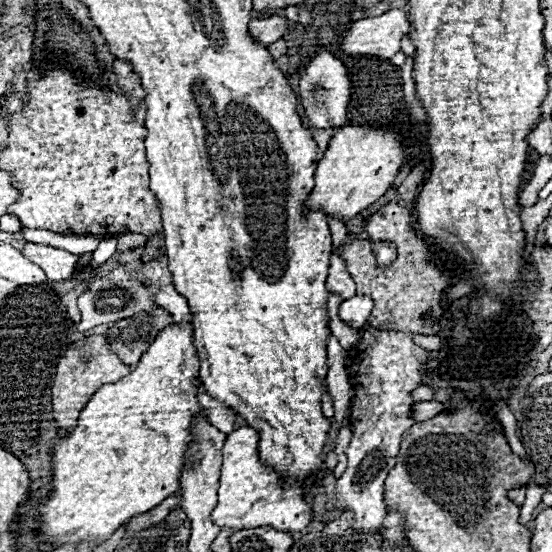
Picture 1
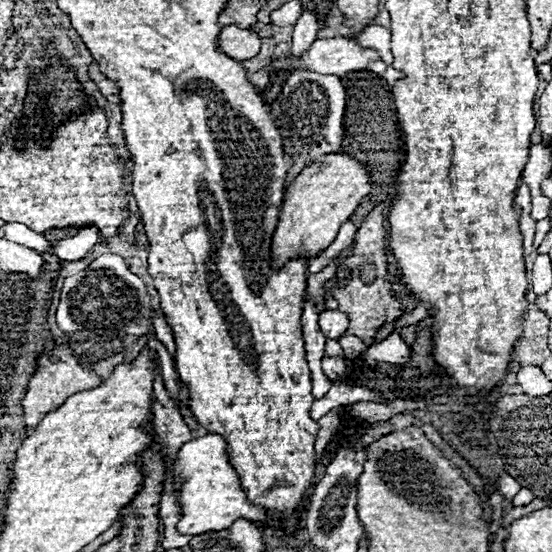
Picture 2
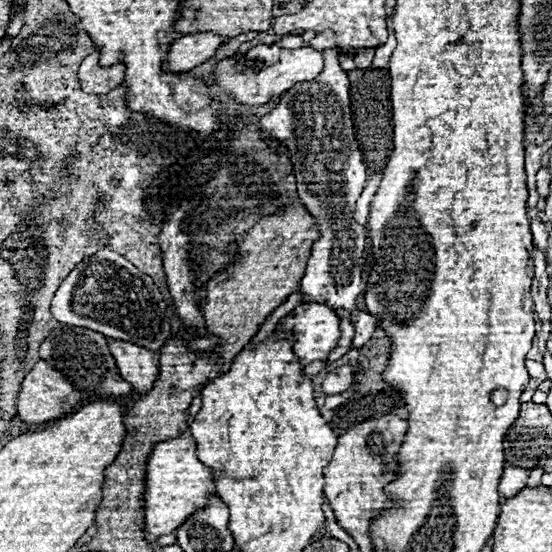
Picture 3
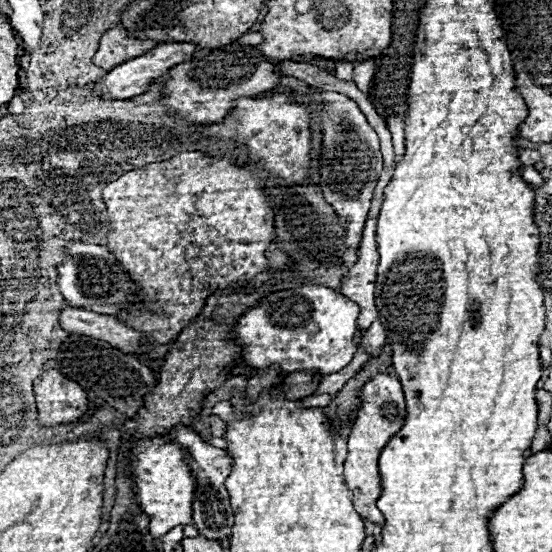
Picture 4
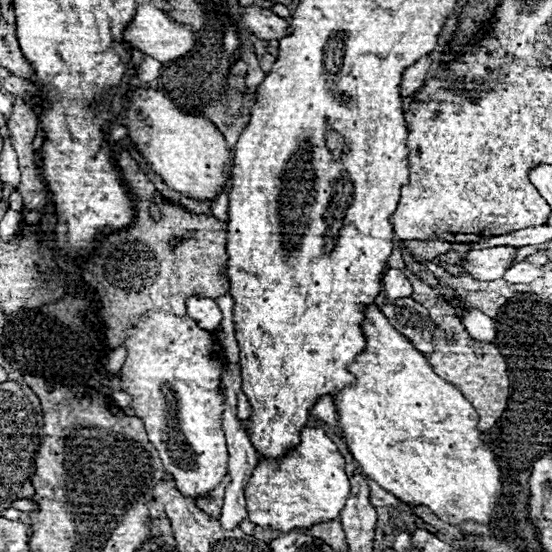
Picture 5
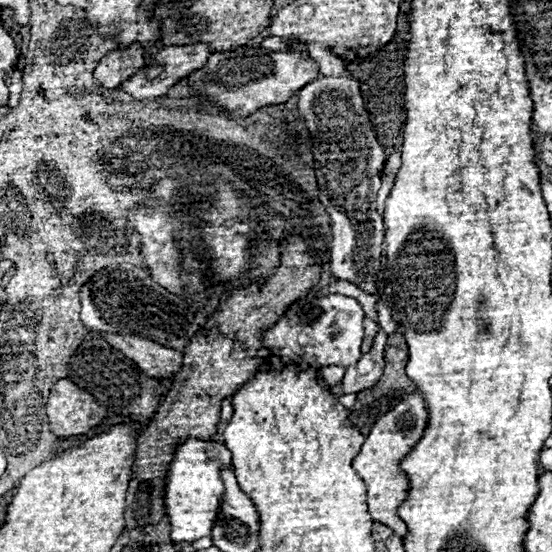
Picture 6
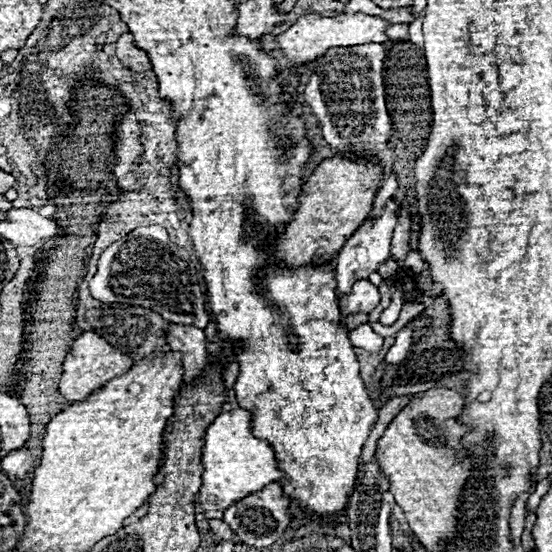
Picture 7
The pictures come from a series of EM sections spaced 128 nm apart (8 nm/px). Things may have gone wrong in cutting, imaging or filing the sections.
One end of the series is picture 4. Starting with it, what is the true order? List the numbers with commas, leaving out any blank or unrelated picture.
4, 6, 3, 7, 2, 1, 5

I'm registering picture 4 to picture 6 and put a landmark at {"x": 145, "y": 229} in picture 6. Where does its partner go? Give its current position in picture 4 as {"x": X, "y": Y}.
{"x": 140, "y": 218}

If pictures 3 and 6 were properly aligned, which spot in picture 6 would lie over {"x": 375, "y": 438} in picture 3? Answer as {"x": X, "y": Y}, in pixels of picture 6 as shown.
{"x": 408, "y": 430}

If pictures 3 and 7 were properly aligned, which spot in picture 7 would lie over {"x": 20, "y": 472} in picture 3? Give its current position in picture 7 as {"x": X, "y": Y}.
{"x": 63, "y": 450}

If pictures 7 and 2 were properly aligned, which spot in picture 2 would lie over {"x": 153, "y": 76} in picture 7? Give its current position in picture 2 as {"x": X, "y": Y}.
{"x": 117, "y": 103}

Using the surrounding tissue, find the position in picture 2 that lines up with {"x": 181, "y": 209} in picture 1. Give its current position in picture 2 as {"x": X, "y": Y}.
{"x": 165, "y": 215}

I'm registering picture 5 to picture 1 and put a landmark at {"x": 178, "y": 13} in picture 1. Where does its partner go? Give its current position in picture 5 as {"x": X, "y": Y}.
{"x": 378, "y": 12}

